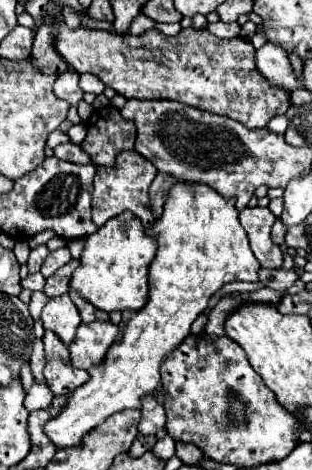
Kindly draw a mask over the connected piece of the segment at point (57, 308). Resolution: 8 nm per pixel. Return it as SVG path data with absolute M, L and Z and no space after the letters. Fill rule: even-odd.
M69 294L51 298L41 312L41 320L43 320L45 330L51 330L53 334L57 334L65 346L71 344L71 340L75 338L75 332L81 324L79 310L73 304L73 300L69 298Z

